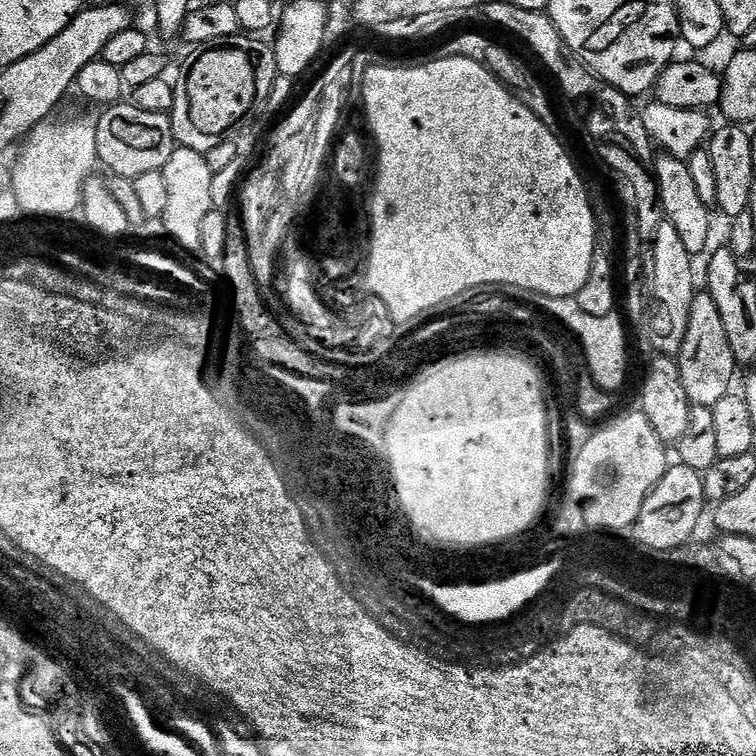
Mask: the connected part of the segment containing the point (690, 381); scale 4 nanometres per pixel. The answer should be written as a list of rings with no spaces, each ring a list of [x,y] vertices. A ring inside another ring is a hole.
[[[698,294],[690,306],[690,326],[686,326],[686,338],[678,357],[682,386],[686,386],[688,401],[697,408],[711,408],[718,398],[733,391],[732,379],[736,376],[738,365],[726,338],[726,326],[722,326],[722,314],[714,306],[714,298]]]

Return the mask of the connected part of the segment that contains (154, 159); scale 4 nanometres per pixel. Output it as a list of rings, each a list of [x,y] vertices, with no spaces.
[[[117,102],[111,106],[105,107],[101,116],[96,120],[96,147],[94,149],[95,155],[100,155],[100,160],[109,168],[109,173],[112,176],[125,176],[127,180],[135,180],[138,174],[150,174],[150,170],[163,170],[166,162],[170,162],[170,154],[177,148],[176,139],[174,138],[174,130],[172,129],[171,115],[163,116],[162,114],[150,114],[147,110],[138,110],[138,106],[134,106],[130,102]]]

